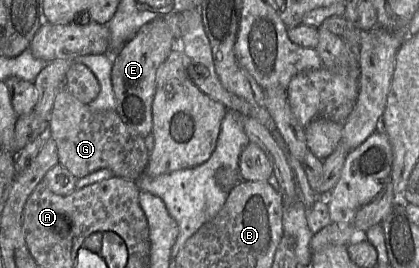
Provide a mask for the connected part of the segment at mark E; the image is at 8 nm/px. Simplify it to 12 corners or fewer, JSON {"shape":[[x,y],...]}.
{"shape":[[163,18],[113,57],[121,120],[152,132],[156,71],[176,47]]}

